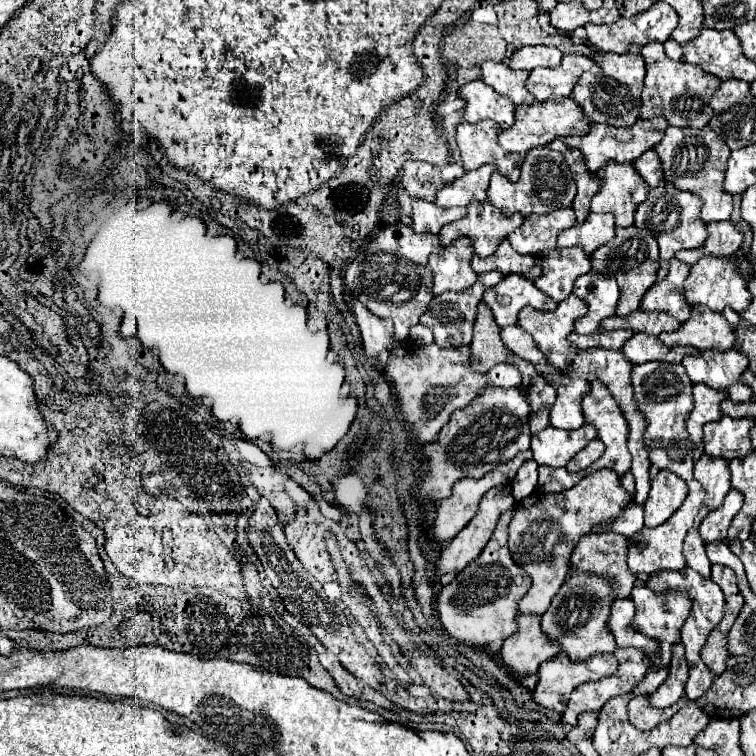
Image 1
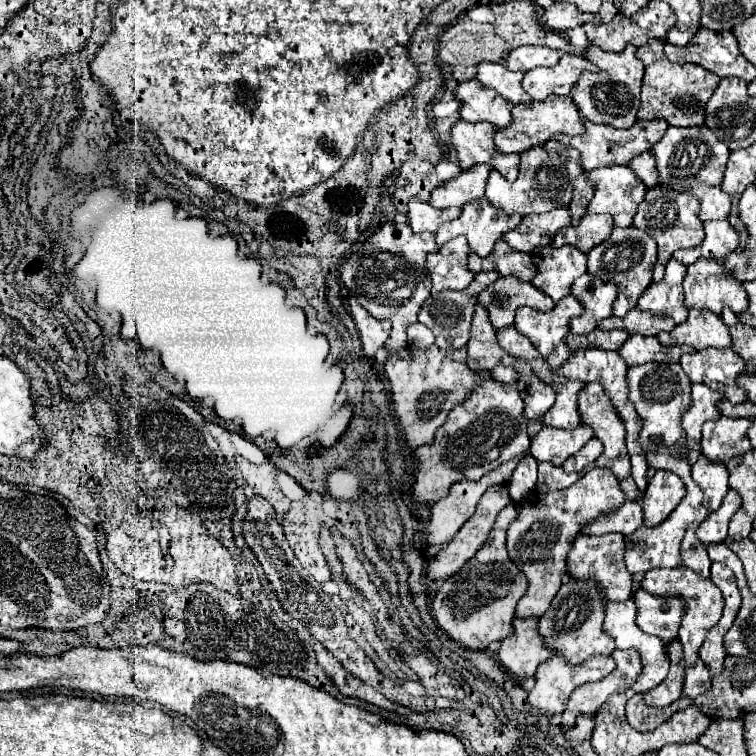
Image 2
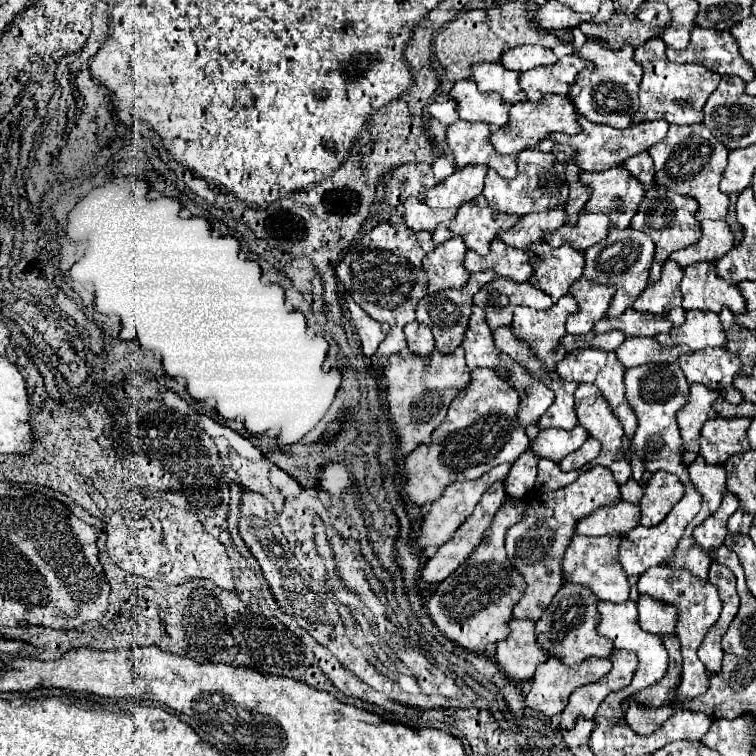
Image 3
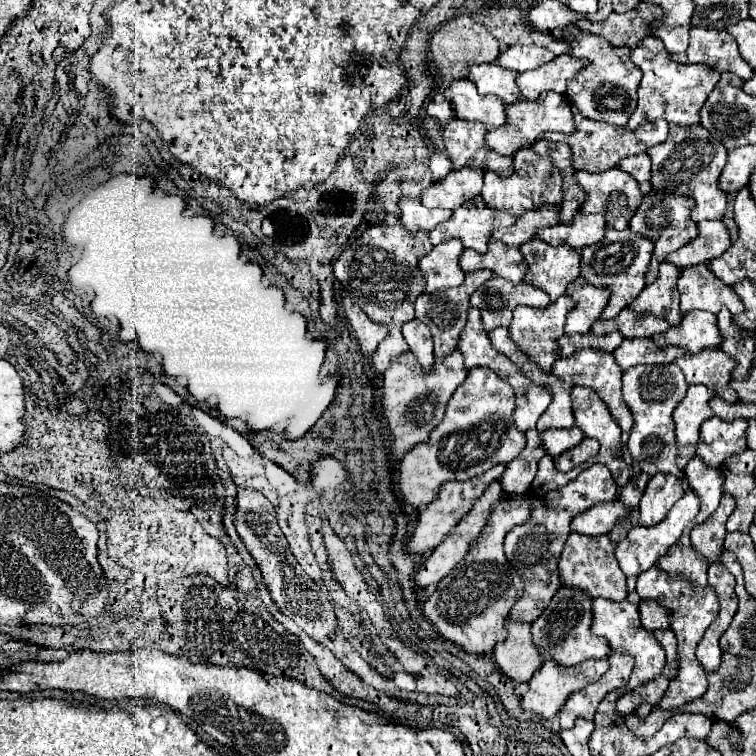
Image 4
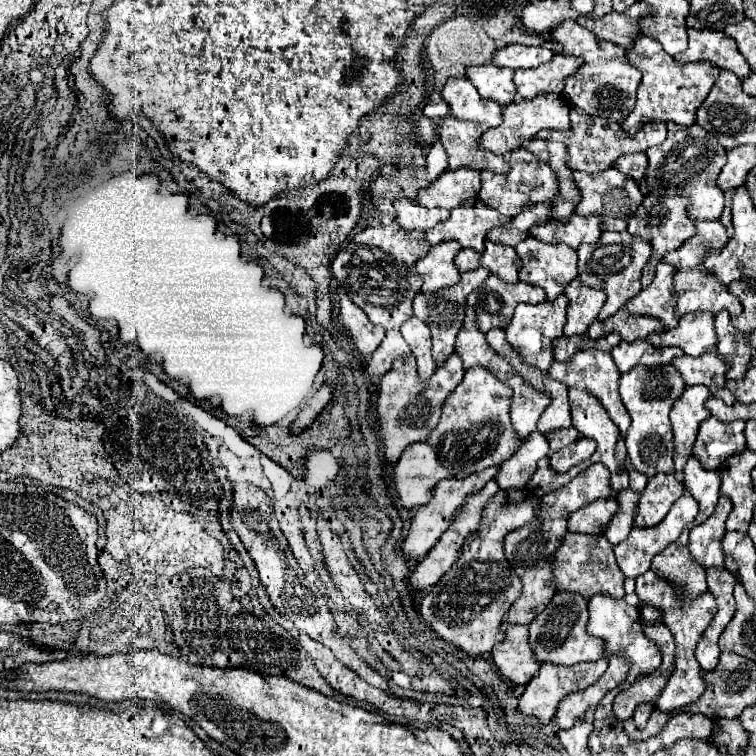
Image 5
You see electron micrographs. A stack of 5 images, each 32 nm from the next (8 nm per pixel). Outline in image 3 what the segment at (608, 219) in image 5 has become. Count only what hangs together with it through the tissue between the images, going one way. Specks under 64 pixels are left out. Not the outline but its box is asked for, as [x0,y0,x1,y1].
[580,166,644,228]

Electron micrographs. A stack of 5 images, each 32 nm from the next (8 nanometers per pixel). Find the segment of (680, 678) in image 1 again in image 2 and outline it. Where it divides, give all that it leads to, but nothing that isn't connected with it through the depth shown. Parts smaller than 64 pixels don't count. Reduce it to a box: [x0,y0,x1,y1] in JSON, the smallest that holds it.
[642,640,684,706]

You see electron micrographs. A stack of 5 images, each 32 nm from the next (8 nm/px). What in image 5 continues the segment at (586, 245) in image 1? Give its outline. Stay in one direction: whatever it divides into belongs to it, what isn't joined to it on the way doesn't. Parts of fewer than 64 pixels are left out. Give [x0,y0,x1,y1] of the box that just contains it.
[530,214,602,248]

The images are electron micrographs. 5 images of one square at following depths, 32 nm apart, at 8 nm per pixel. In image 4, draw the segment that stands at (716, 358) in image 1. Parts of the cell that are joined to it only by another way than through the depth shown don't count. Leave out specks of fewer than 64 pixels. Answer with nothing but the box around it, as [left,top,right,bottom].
[674,348,738,404]

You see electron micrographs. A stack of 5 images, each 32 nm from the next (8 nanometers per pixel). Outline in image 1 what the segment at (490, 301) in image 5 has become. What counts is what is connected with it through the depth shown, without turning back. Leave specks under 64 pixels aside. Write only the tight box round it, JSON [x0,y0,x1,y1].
[482,276,556,328]

